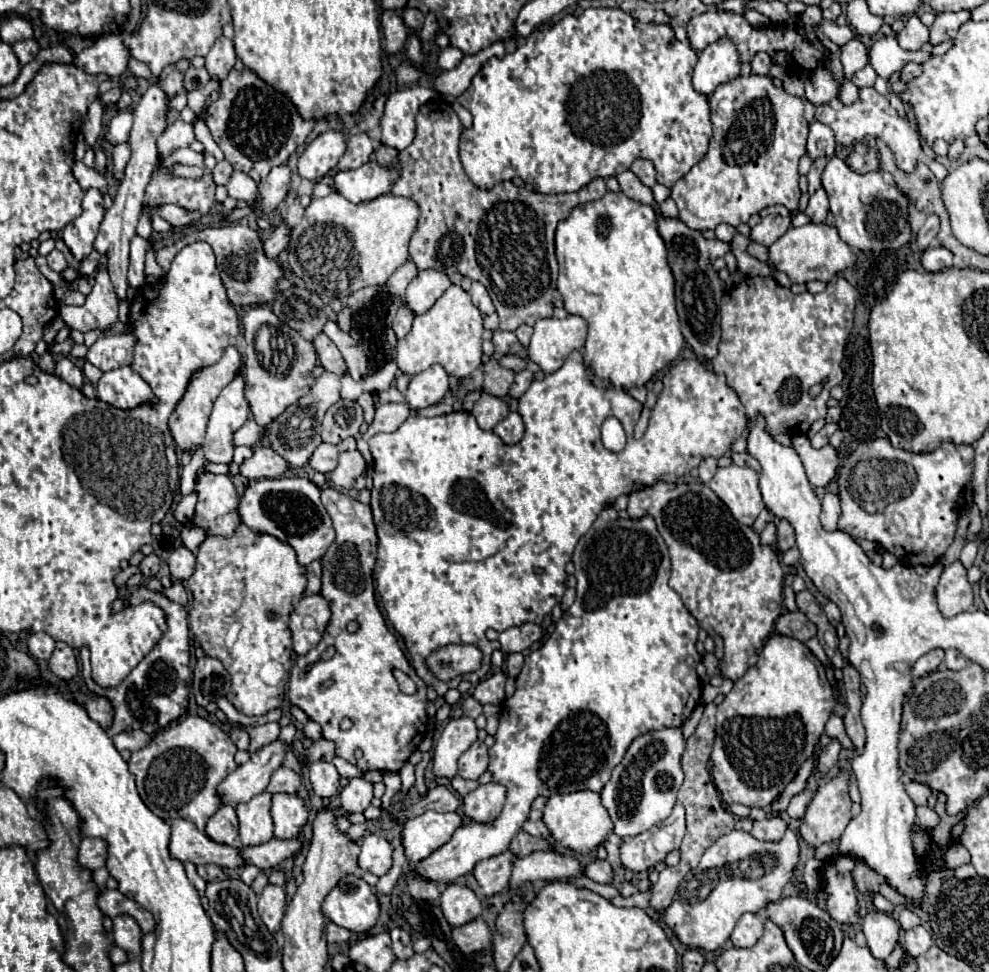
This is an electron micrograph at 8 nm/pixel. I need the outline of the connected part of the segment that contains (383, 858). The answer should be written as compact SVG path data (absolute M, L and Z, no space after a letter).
M367 834L361 838L361 854L359 854L359 868L365 872L373 872L375 876L383 876L391 868L391 854L393 846L377 834Z

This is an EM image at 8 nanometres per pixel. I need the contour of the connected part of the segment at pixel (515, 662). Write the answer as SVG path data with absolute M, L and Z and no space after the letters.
M509 654L507 656L507 676L517 678L523 666L523 654Z

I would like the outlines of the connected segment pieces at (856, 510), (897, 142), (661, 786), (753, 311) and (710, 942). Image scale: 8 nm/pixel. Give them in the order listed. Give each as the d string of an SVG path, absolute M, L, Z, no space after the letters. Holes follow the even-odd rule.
M879 438L873 442L865 442L861 444L839 468L839 476L837 476L837 484L839 484L839 498L841 498L841 520L839 520L839 530L847 532L853 540L871 540L877 542L879 546L883 546L887 552L891 552L893 556L897 556L899 560L907 562L907 566L933 566L943 554L945 550L951 546L953 538L955 538L955 530L957 530L957 522L959 522L959 498L963 494L963 488L971 482L973 476L973 448L971 446L953 446L953 442L943 442L935 452L931 454L911 454L907 450L899 450L895 448L887 438Z
M861 88L859 90L859 100L853 106L845 106L839 102L839 98L817 106L817 114L815 120L827 124L833 132L835 132L835 140L841 146L851 146L853 142L863 140L865 136L877 136L883 142L889 144L889 148L893 150L895 158L897 158L897 166L905 172L913 172L919 160L921 144L919 144L919 136L917 132L911 128L911 124L907 120L903 120L895 108L889 104L889 98L881 96L875 88Z
M661 728L651 730L647 734L637 736L627 752L625 758L615 766L611 780L603 786L601 798L605 808L609 810L615 828L613 832L621 838L637 836L647 832L651 826L663 822L677 800L677 790L683 782L681 770L681 754L685 750L685 736L681 728Z
M745 278L737 286L729 288L721 300L721 342L717 356L711 360L713 370L727 376L729 386L737 392L749 418L755 418L757 414L765 416L767 430L773 436L807 434L815 420L825 418L829 390L843 380L841 360L853 328L857 302L859 292L845 278L839 278L837 284L827 284L819 294L793 294L789 288L779 286L775 278ZM819 382L823 384L823 390L817 398L811 398L809 388Z
M731 830L731 862L723 864L721 856L715 852L715 874L709 874L709 868L703 868L703 872L695 870L695 874L689 874L679 890L673 906L663 912L663 920L667 926L675 932L675 936L687 946L687 948L703 948L703 950L719 950L727 938L733 932L735 922L745 912L759 912L769 902L775 902L783 896L783 888L793 880L793 870L799 862L799 836L793 830L787 830L783 840L777 842L765 842L753 838L749 832L743 830ZM685 914L691 914L691 924L685 920Z

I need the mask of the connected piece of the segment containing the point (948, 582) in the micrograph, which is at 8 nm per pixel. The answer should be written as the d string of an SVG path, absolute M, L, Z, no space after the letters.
M959 560L943 570L937 586L937 602L945 618L953 618L973 606L973 590L967 582L967 570Z

